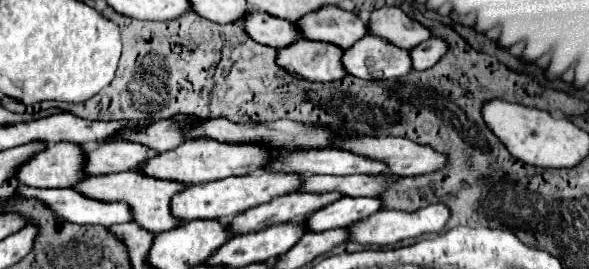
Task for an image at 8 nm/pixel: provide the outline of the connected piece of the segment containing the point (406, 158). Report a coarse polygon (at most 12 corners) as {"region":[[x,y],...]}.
{"region":[[358,137],[340,149],[388,161],[396,175],[424,175],[448,159],[402,137]]}

